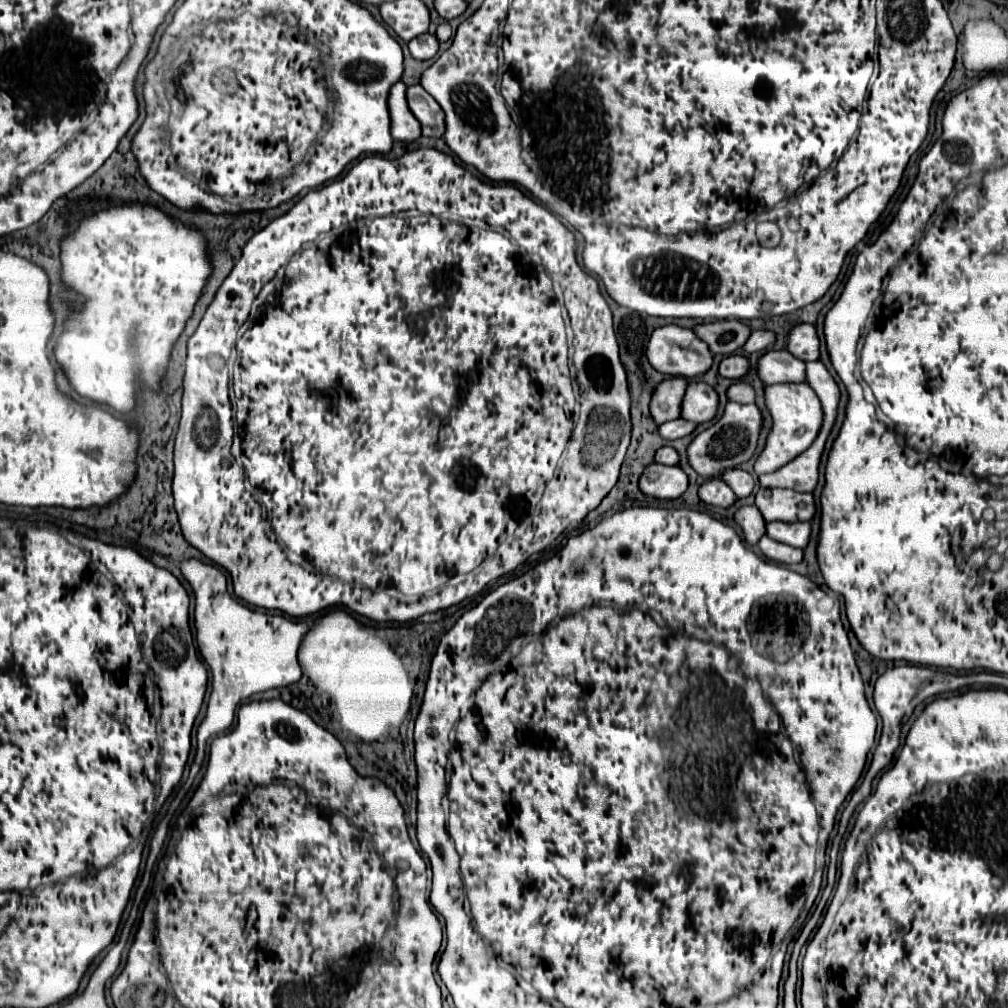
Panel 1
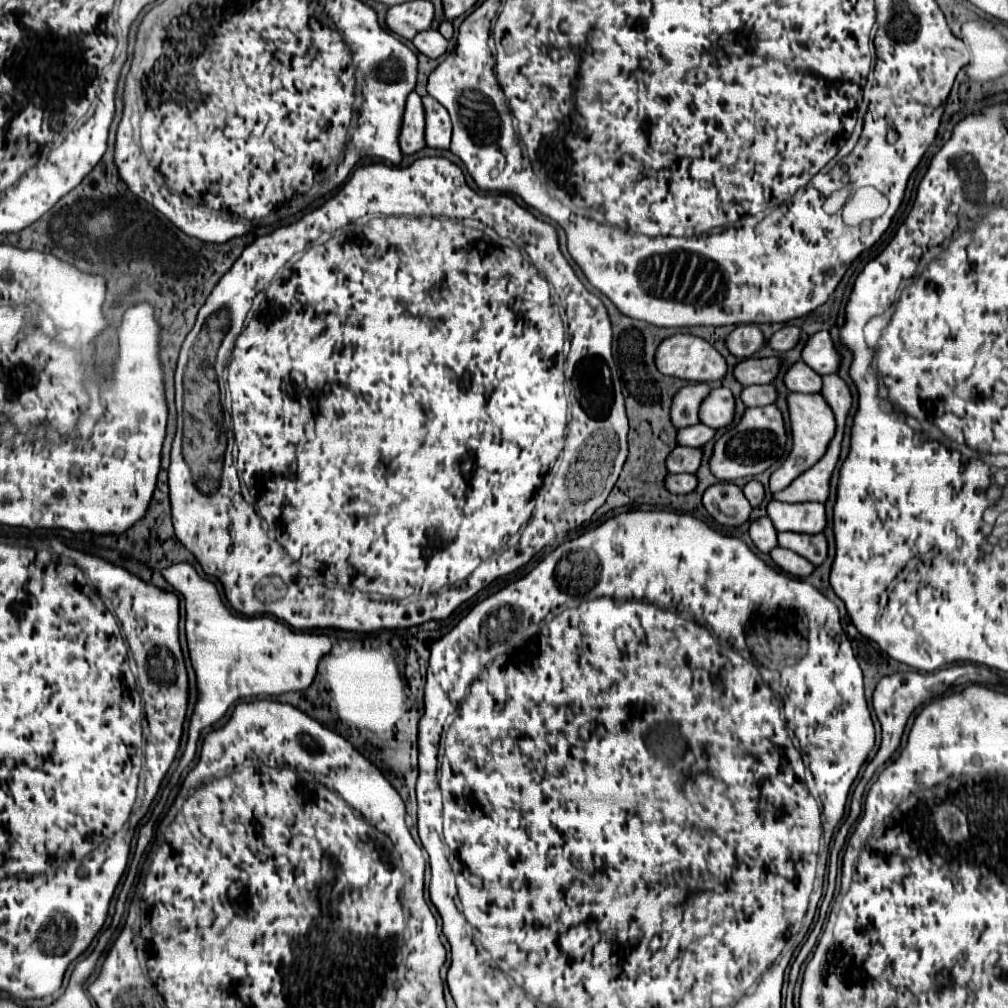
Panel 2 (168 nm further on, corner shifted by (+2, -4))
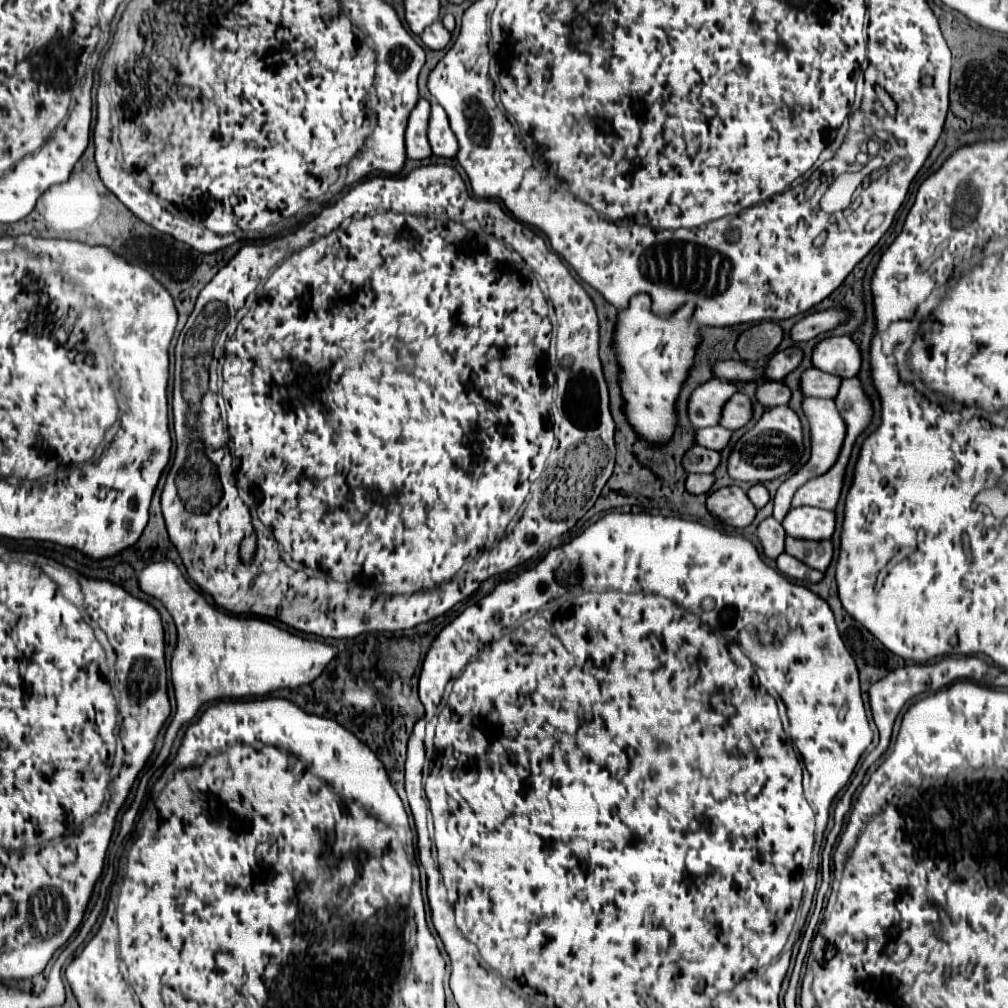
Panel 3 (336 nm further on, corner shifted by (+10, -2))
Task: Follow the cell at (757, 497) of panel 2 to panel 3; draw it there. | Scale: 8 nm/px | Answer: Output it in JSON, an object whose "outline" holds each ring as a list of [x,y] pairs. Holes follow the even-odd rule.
{"outline":[[[754,484],[748,490],[748,498],[754,502],[756,508],[764,508],[768,504],[768,500],[770,500],[770,492],[762,484]]]}

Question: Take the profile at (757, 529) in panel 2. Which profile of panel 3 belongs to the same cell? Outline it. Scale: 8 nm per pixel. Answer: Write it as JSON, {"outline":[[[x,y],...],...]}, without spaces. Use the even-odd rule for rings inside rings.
{"outline":[[[766,518],[760,526],[758,526],[758,538],[762,542],[764,554],[772,560],[776,560],[782,552],[784,552],[784,538],[786,532],[782,528],[780,522],[776,522],[774,518]]]}

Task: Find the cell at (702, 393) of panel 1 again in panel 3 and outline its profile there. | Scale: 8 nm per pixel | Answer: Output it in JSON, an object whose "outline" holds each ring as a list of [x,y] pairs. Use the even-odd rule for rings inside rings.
{"outline":[[[738,392],[736,396],[732,396],[728,400],[728,406],[724,406],[724,414],[722,414],[720,424],[724,424],[730,430],[740,430],[752,420],[752,414],[754,414],[752,400],[748,396],[744,396],[742,392]]]}

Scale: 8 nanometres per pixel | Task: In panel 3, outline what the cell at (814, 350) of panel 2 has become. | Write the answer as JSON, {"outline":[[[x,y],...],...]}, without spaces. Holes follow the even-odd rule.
{"outline":[[[832,336],[822,340],[814,352],[812,362],[816,368],[836,374],[840,378],[854,378],[860,372],[862,356],[856,342],[850,336]]]}

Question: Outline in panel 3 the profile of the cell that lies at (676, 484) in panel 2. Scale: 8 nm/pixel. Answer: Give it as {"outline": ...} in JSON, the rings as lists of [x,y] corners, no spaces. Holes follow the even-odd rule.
{"outline":[[[690,474],[688,482],[686,482],[686,488],[692,494],[706,494],[706,492],[710,492],[714,480],[716,478],[712,474]]]}

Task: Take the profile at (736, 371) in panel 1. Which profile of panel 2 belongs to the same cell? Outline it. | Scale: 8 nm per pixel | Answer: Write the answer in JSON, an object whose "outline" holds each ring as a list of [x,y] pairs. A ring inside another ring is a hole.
{"outline":[[[748,358],[736,364],[734,368],[734,378],[742,386],[752,386],[752,384],[770,384],[780,368],[778,358]]]}

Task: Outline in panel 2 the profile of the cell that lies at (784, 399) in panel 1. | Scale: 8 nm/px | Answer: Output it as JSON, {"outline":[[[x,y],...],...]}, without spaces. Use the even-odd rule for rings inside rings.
{"outline":[[[788,392],[786,396],[788,404],[788,416],[790,416],[790,430],[792,430],[792,450],[784,458],[784,462],[770,474],[770,490],[778,492],[780,488],[786,488],[800,472],[808,470],[810,464],[816,464],[820,460],[824,448],[828,446],[828,440],[832,440],[832,432],[836,428],[832,410],[828,410],[828,404],[820,394],[800,394],[800,392]]]}

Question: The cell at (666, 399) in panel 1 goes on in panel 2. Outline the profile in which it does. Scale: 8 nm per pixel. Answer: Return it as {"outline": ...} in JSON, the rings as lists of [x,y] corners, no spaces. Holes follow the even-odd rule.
{"outline":[[[688,384],[672,396],[670,420],[674,428],[686,428],[698,424],[698,406],[708,392],[710,392],[708,384]]]}

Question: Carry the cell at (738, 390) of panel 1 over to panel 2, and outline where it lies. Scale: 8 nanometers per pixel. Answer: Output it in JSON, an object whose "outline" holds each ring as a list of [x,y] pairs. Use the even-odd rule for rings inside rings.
{"outline":[[[772,384],[768,386],[748,386],[742,390],[740,400],[744,406],[766,406],[776,400],[776,390]]]}

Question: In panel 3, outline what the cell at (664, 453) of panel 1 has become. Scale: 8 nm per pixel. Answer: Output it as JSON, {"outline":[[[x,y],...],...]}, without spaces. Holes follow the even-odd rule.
{"outline":[[[694,446],[688,450],[684,458],[684,468],[688,472],[702,472],[712,474],[720,464],[720,454],[716,450],[708,450],[704,446]]]}

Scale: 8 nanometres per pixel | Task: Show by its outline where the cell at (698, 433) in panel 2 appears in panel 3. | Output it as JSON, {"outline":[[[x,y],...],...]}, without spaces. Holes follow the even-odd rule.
{"outline":[[[714,426],[714,428],[702,428],[696,434],[696,444],[712,450],[724,450],[732,438],[732,430],[724,426]]]}

